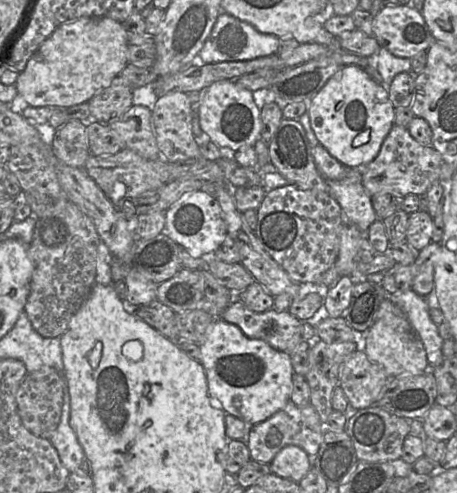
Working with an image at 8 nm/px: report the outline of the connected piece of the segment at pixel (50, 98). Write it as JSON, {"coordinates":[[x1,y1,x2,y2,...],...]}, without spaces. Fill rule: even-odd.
{"coordinates":[[79,18,64,23,41,44,29,59,26,68,18,74,16,89,32,107,54,107,66,109,78,104,89,103,100,90,110,86,112,80,124,70,128,55,128,41,124,24,110,18]]}

